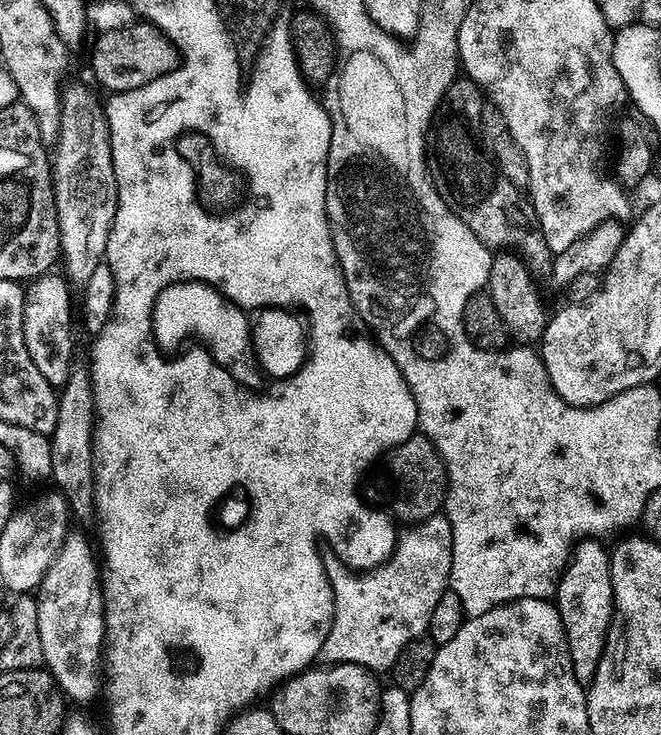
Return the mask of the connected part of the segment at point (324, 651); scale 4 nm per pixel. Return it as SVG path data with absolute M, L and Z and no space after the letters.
M412 540L396 544L400 552L392 551L396 556L396 560L390 560L392 564L384 561L388 568L379 564L358 578L338 580L338 596L333 606L334 630L328 636L326 646L320 648L319 659L325 665L357 664L373 670L388 670L402 646L416 639L412 632L419 636L427 633L430 614L422 610L420 584L416 578L412 580L412 568L408 568L408 544L412 544Z

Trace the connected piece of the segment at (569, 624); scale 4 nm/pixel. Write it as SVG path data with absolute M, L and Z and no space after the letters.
M596 538L585 539L573 551L559 584L556 585L554 603L560 612L568 643L568 653L574 674L580 683L592 683L598 662L608 647L608 637L614 628L616 599L612 589L612 561L609 549L603 548Z

